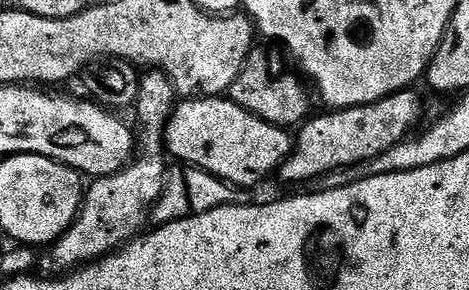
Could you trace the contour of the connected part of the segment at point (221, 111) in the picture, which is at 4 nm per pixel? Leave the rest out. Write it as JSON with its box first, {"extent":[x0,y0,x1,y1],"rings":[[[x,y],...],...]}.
{"extent":[165,96,293,190],"rings":[[[226,96],[218,97],[192,97],[183,99],[176,104],[171,118],[167,121],[165,130],[165,149],[168,154],[172,153],[184,166],[200,169],[209,175],[220,177],[228,185],[242,190],[254,190],[254,185],[259,185],[267,176],[278,174],[283,160],[291,153],[293,137],[287,129],[277,127],[249,111],[245,107],[237,107]]]}

